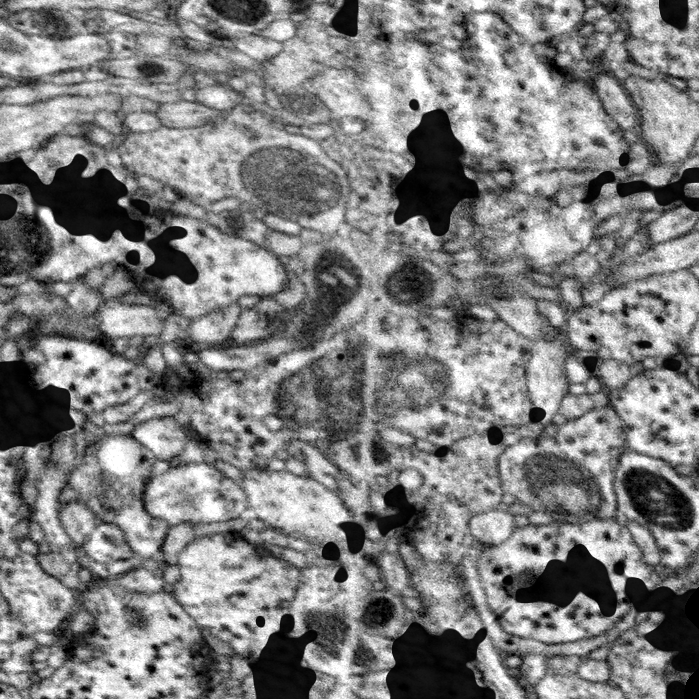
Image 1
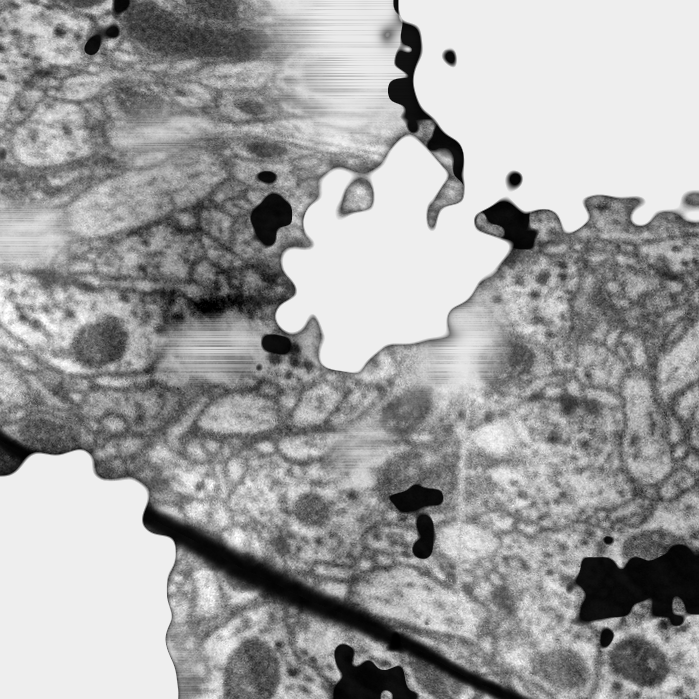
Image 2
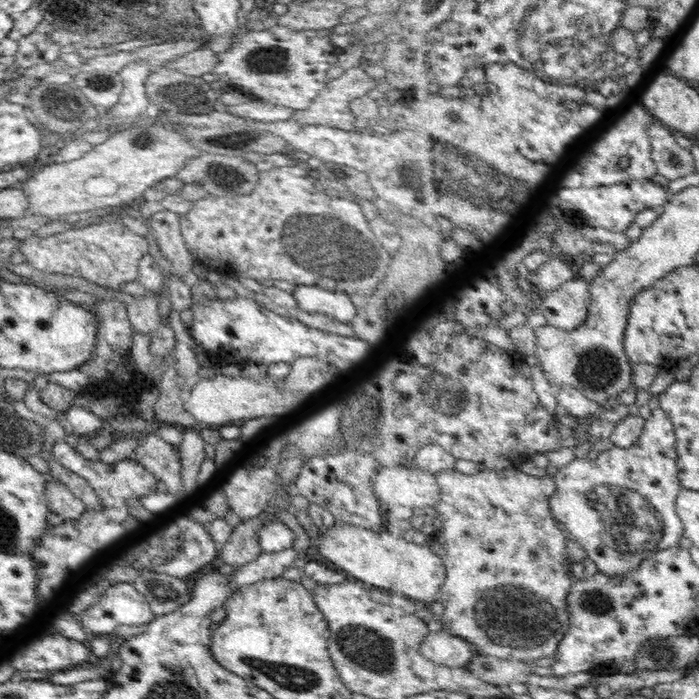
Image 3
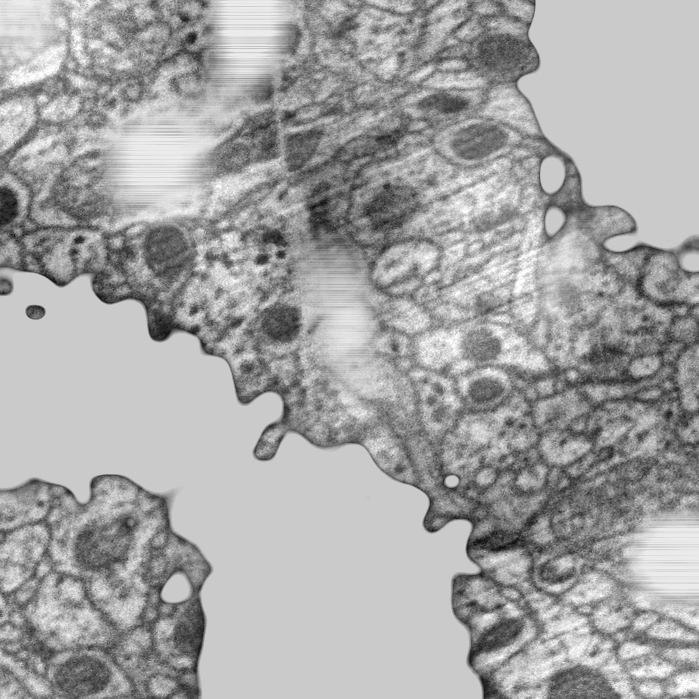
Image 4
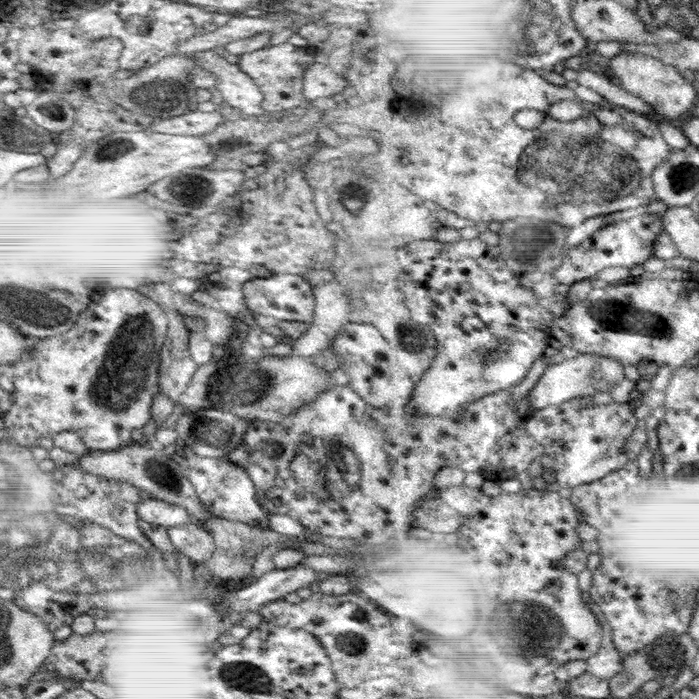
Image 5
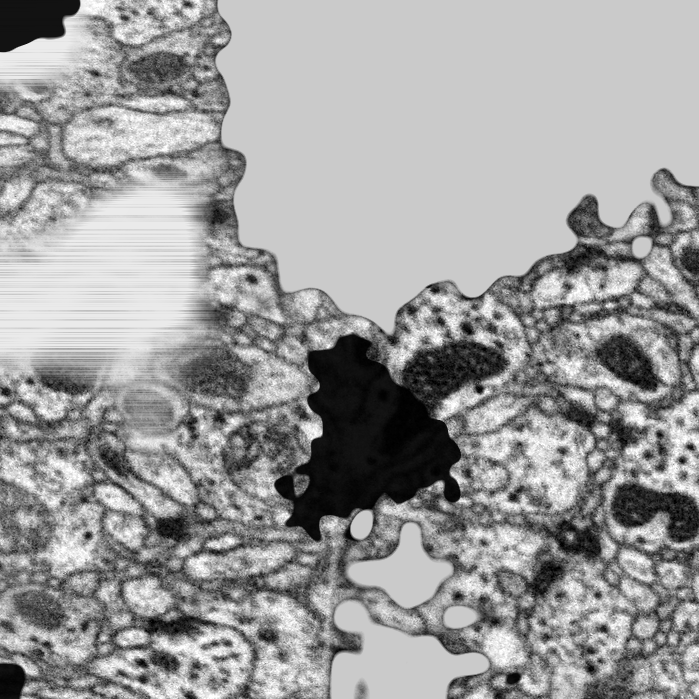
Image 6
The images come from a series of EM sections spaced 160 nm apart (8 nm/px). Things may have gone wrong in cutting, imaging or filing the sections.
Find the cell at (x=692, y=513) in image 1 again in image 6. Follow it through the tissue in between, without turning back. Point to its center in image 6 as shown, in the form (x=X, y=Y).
(x=638, y=564)

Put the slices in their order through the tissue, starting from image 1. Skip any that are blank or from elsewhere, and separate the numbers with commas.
1, 2, 3, 4, 5, 6

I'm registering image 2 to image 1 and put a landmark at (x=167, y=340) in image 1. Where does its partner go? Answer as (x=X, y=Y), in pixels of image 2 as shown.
(x=257, y=433)

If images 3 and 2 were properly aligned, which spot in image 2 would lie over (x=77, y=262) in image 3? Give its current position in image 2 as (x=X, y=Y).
(x=132, y=270)

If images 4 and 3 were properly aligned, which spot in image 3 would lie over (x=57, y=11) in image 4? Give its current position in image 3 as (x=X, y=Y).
(x=634, y=10)

